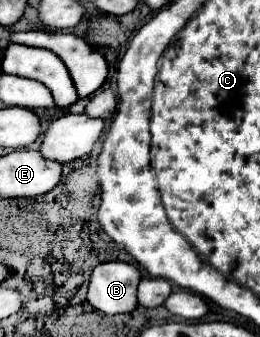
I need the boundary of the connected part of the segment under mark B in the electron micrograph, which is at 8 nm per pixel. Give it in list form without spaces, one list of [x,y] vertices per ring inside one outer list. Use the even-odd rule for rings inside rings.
[[[109,261],[93,269],[87,301],[105,315],[133,313],[137,307],[137,285],[143,279],[133,263]]]

